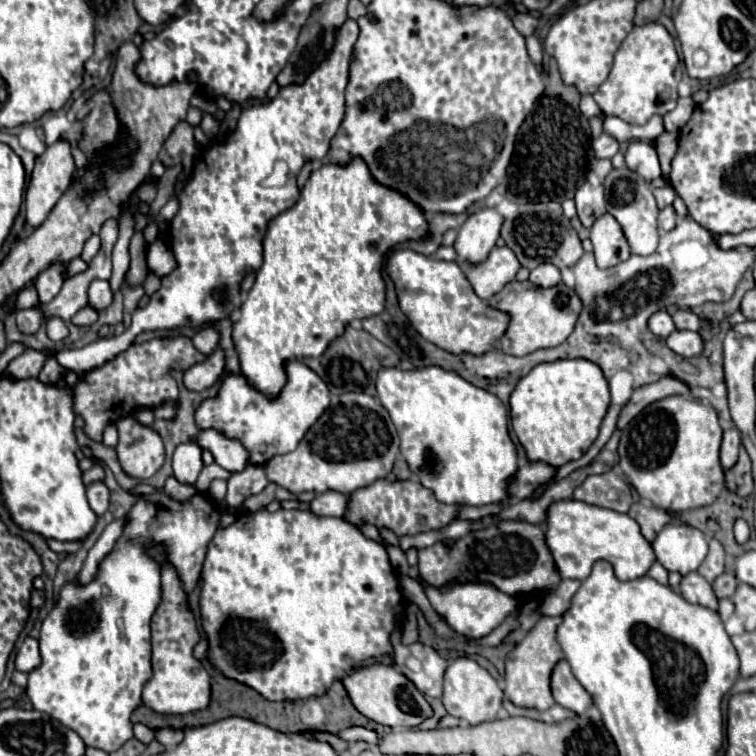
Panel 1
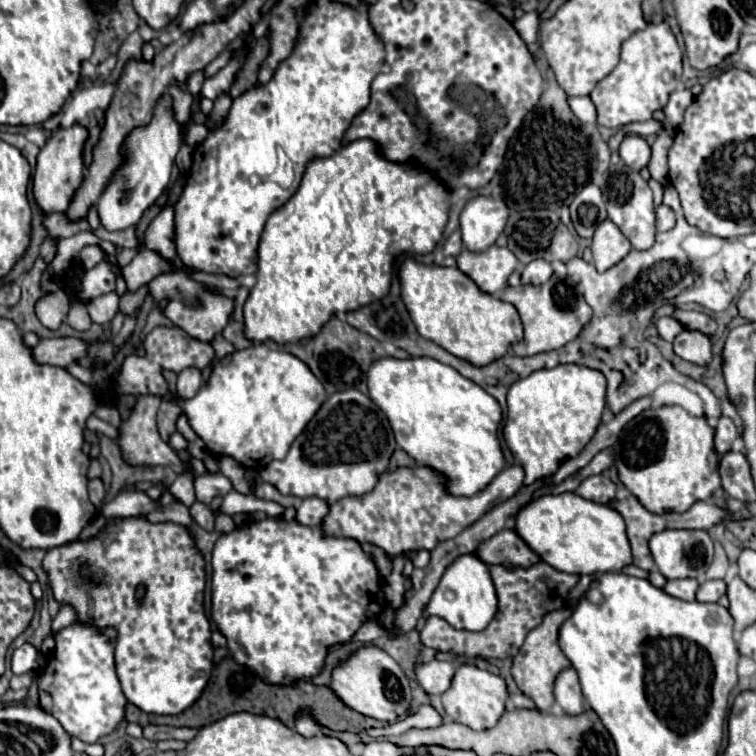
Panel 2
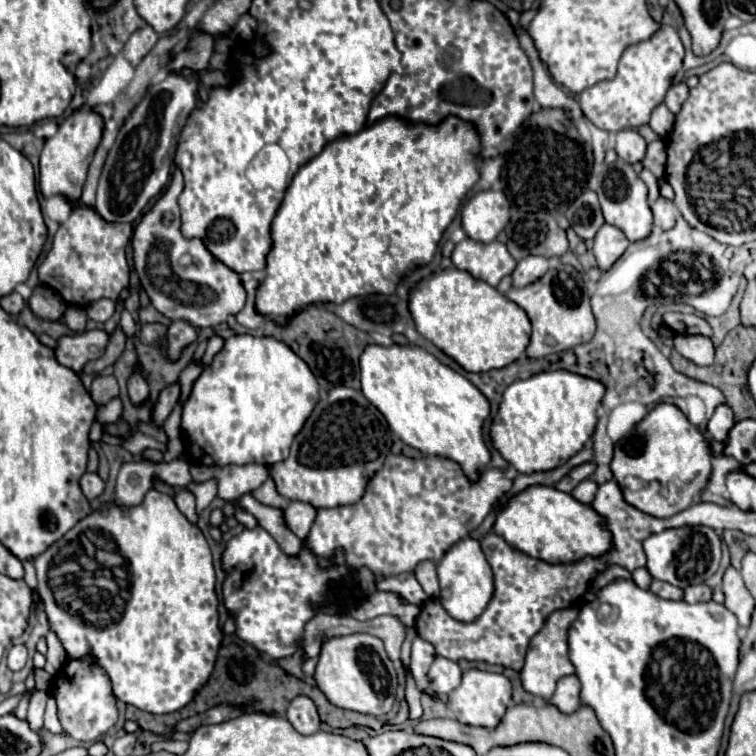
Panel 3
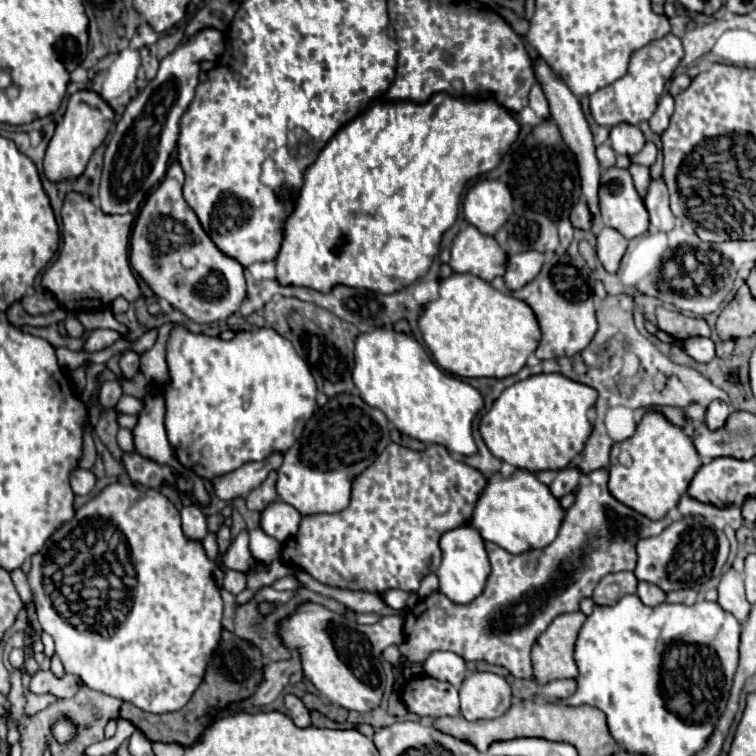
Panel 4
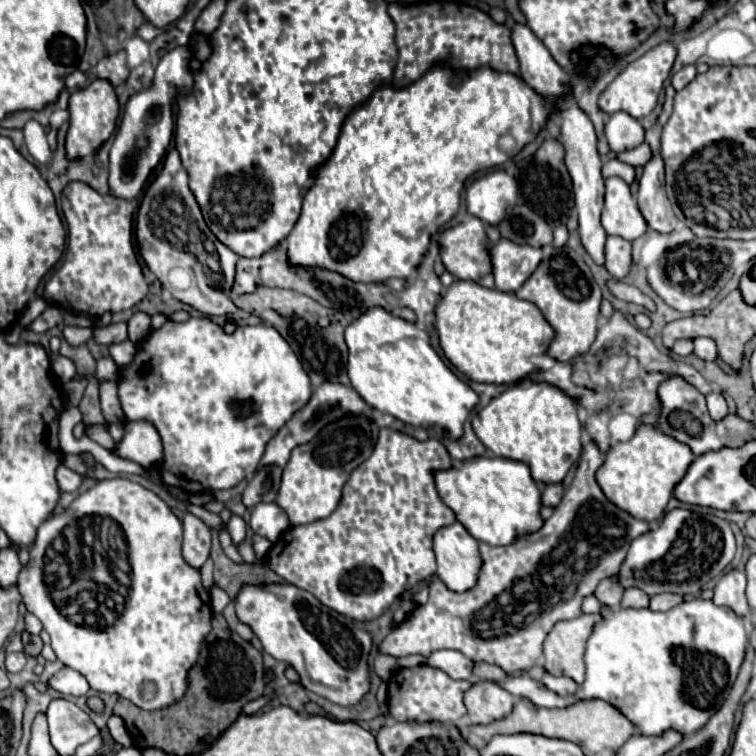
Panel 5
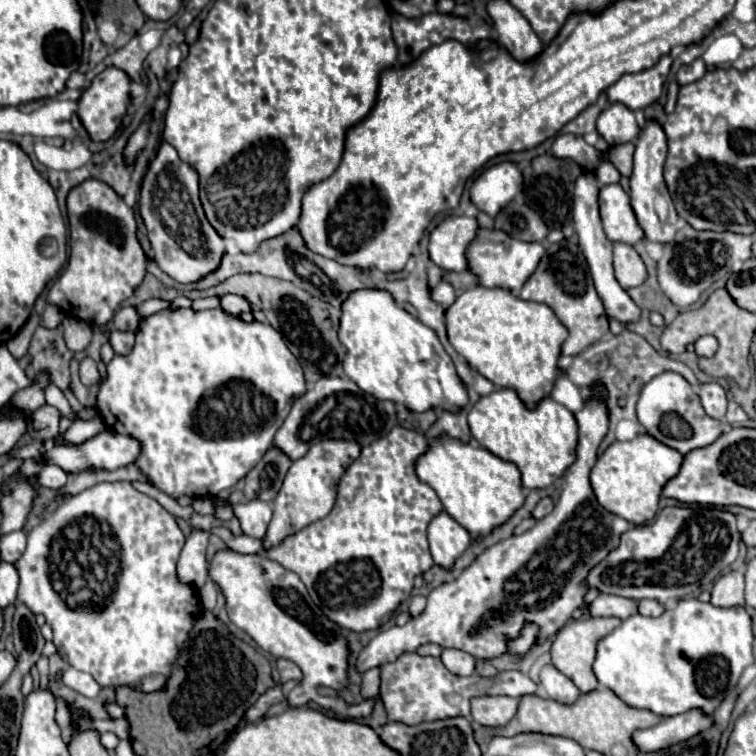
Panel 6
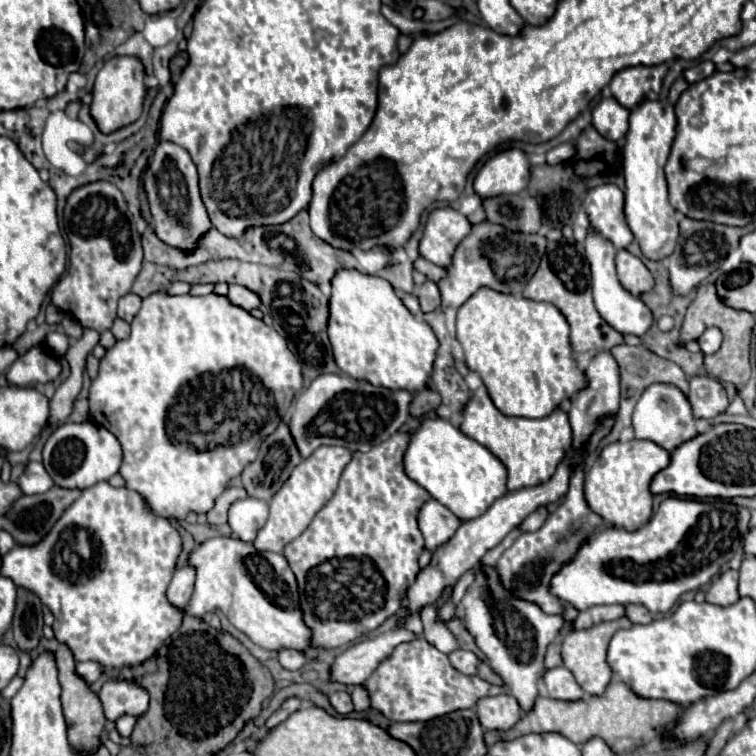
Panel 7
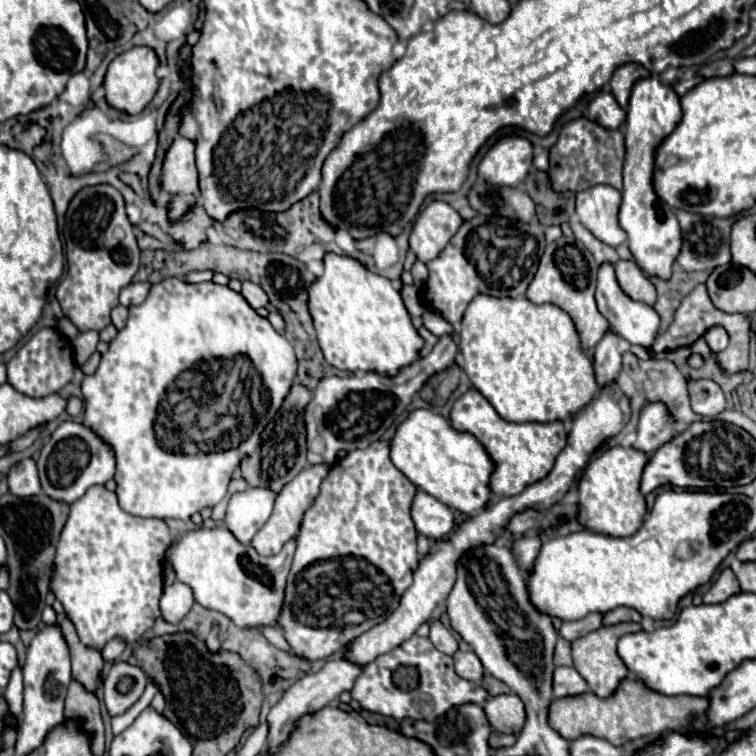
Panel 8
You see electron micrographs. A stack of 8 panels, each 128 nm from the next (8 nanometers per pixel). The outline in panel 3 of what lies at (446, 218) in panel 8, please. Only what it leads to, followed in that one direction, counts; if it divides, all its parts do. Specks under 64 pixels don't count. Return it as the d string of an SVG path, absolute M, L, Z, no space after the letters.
M464 238L460 244L456 244L452 264L458 270L470 272L474 278L488 282L490 286L498 286L498 282L516 268L516 260L502 242L494 240L484 244L472 238Z

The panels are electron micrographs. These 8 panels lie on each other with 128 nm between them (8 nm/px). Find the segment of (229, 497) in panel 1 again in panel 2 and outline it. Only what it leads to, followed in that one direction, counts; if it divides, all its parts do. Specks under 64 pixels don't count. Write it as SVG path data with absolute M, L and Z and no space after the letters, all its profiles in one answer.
M204 474L194 478L194 490L196 490L198 502L210 504L214 496L228 494L232 490L232 484L224 474Z

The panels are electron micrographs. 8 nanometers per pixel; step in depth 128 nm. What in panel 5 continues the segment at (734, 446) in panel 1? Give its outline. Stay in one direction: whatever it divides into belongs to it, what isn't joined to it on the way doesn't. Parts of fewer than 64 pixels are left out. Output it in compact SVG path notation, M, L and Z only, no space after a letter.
M722 392L706 394L706 402L708 402L708 412L710 412L712 420L722 420L728 414L728 406L726 406Z

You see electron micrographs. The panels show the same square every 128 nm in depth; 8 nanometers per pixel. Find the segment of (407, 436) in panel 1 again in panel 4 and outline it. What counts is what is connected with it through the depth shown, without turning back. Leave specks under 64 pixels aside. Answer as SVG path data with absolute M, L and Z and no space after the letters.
M374 328L372 332L364 332L356 338L354 344L354 384L360 392L360 398L382 410L384 416L402 432L422 442L434 442L448 448L448 452L458 456L470 456L476 452L476 444L472 438L472 420L478 410L484 406L482 394L472 388L468 382L444 372L436 362L430 360L430 354L416 342L412 334L396 332L392 328Z

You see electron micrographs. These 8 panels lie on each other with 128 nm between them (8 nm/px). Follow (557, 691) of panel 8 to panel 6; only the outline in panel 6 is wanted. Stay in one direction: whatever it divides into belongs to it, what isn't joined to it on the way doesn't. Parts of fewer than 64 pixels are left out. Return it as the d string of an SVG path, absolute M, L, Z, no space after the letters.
M552 666L542 668L540 682L546 688L548 698L552 698L560 704L574 704L580 696L580 690L576 688L576 684L572 684L572 680L568 680L568 676L564 676L560 670L556 670Z

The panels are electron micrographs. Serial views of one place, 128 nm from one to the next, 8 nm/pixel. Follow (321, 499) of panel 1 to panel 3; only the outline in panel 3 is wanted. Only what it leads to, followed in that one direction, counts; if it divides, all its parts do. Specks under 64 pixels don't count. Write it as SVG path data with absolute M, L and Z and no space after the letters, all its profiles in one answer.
M290 502L288 508L284 510L284 524L300 538L304 540L312 522L316 516L316 508L304 502Z

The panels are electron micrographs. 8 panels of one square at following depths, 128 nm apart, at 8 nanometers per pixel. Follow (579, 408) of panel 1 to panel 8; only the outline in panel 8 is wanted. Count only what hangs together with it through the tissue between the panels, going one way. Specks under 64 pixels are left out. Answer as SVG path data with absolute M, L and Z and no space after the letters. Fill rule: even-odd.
M427 310L423 314L423 325L437 337L455 334L451 324L446 322L440 313L433 310ZM472 388L454 402L450 424L456 432L472 434L484 446L484 450L494 462L494 472L490 476L490 490L500 498L518 496L526 486L542 480L552 470L560 450L566 446L566 430L562 422L550 422L550 424L506 422L496 414L490 402L478 390Z

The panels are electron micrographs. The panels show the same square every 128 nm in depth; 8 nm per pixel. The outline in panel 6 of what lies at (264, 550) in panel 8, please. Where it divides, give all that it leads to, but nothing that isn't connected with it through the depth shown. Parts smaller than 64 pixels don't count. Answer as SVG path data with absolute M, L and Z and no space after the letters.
M326 440L314 444L306 456L296 460L288 470L278 496L272 500L274 514L268 524L266 536L262 538L262 548L270 550L284 538L296 534L300 528L306 528L308 524L324 518L332 510L340 476L358 458L358 454L360 446L352 440Z

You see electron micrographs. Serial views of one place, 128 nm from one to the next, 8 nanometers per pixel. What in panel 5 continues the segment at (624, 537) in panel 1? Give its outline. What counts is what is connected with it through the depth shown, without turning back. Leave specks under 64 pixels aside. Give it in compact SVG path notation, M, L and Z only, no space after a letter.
M476 456L462 460L458 466L434 472L436 490L442 502L454 512L456 520L480 542L504 546L514 542L518 536L536 532L542 526L540 520L540 490L530 476L524 462Z

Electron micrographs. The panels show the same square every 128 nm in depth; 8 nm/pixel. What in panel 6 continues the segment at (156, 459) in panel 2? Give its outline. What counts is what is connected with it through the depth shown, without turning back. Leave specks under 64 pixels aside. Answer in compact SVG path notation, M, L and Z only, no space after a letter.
M114 328L110 332L110 344L116 354L128 354L134 346L134 332L120 332Z

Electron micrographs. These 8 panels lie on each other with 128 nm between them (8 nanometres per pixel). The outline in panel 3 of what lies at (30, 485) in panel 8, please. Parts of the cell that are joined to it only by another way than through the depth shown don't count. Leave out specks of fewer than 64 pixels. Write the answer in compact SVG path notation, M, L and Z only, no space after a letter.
M86 472L86 474L80 478L80 488L82 488L84 496L86 496L88 500L92 500L92 498L96 498L96 496L102 494L102 490L104 490L104 482L102 482L102 478L100 478L98 474Z

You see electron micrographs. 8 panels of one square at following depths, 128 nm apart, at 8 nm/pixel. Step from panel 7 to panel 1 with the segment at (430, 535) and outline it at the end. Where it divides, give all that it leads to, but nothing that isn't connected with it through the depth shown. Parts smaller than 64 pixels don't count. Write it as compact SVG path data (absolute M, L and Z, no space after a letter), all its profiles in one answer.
M444 584L444 588L428 586L426 596L432 608L448 622L452 630L456 630L458 634L466 634L470 638L480 638L490 634L490 630L500 626L504 618L516 610L520 602L500 592L498 588L492 588L492 584Z

